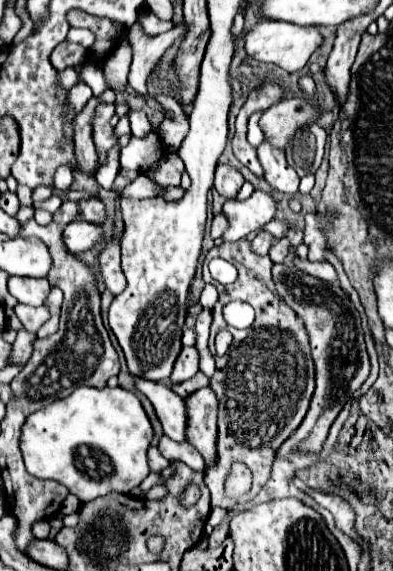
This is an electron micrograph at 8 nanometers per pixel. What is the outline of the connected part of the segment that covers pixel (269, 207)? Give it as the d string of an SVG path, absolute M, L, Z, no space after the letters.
M254 191L246 201L228 199L224 203L224 213L230 221L224 241L240 241L254 231L264 229L264 225L276 217L276 201L266 191Z

